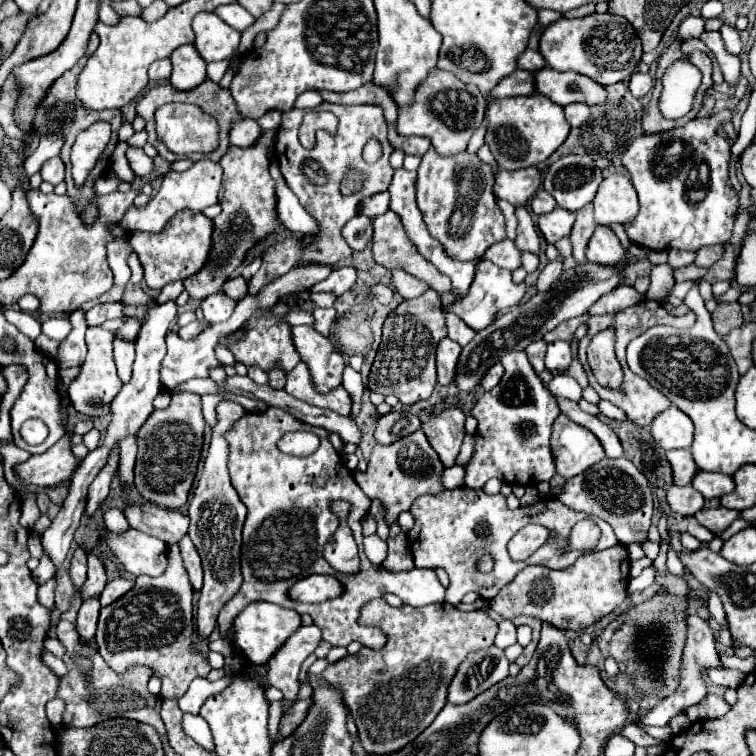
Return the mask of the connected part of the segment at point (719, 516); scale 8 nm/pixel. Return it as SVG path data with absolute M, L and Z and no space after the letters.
M703 508L695 514L699 524L711 532L723 532L737 516L739 516L737 510L727 510L727 508L715 508L715 510Z

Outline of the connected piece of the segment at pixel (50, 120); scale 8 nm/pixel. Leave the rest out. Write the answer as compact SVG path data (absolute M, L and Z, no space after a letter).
M91 32L89 46L87 46L87 56L83 56L83 58L77 62L77 66L73 66L71 70L67 70L67 72L51 86L51 90L47 92L45 100L41 102L41 106L39 106L39 110L37 110L37 120L33 122L33 132L37 132L37 134L51 132L51 130L63 130L63 132L65 132L65 146L63 146L63 150L61 150L61 158L63 158L63 162L65 162L67 168L69 168L69 154L71 154L71 146L73 146L73 142L75 142L75 136L77 136L79 132L83 132L85 128L89 128L93 122L105 120L105 122L109 122L109 124L113 126L113 138L111 138L111 142L109 142L109 146L107 146L107 158L111 158L111 152L113 152L115 144L119 142L119 140L117 140L117 130L119 130L119 126L121 126L121 110L89 112L89 110L85 110L85 108L81 106L81 102L75 98L75 80L77 80L77 76L79 76L81 66L85 64L85 60L95 52L97 44L99 44L99 38L97 38L95 32Z

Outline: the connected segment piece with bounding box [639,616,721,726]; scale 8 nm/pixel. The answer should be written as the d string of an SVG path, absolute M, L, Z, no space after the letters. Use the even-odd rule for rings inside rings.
M687 616L685 624L687 624L687 638L685 638L683 656L681 656L679 686L675 688L673 694L665 696L655 708L651 708L643 718L639 718L639 722L645 726L667 726L673 716L677 716L679 712L683 712L691 704L697 704L707 694L703 672L713 668L713 666L721 666L721 660L717 658L717 650L715 650L715 642L713 642L713 630L707 624L707 620L703 620L699 616Z

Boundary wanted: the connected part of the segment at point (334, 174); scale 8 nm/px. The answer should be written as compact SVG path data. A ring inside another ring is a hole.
M321 102L313 110L333 112L339 118L337 134L321 132L319 142L315 144L315 148L311 148L311 150L303 148L297 134L299 134L299 126L301 126L303 116L309 110L289 110L289 112L283 114L283 122L281 122L279 132L277 132L275 152L277 152L281 174L283 174L287 186L299 198L301 206L313 218L319 220L321 232L317 234L317 242L313 244L313 248L301 248L299 244L279 244L275 248L269 248L263 256L259 272L249 280L249 294L259 292L265 284L269 284L271 280L275 280L281 274L287 274L293 266L297 266L303 260L305 262L317 262L317 264L335 264L339 260L349 258L353 254L353 250L341 238L341 226L357 214L359 202L365 196L385 192L389 188L389 182L391 182L391 176L393 176L393 168L389 166L389 156L391 156L393 148L387 142L387 122L383 118L383 108L377 106L377 104L351 104L351 106L345 106L345 104ZM369 138L377 138L383 144L383 156L375 164L367 164L361 158L361 150L363 150L363 146ZM349 170L365 174L365 180L363 180L361 190L357 190L355 194L343 196L339 188L341 188L341 182L343 182L343 178Z

